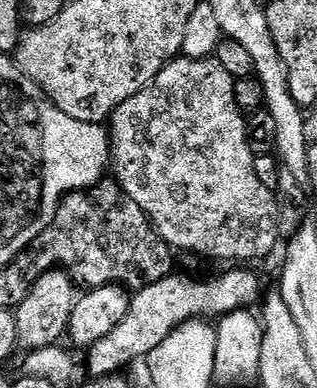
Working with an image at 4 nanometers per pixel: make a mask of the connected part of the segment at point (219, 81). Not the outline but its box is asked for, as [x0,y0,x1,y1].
[107,58,279,262]

